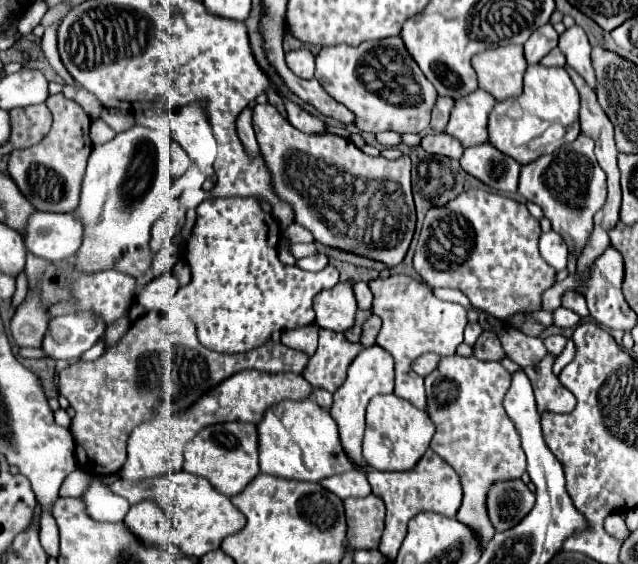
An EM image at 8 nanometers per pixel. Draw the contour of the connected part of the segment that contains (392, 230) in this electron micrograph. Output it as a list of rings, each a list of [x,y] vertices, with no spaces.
[[[257,106],[253,112],[253,130],[257,136],[261,156],[265,156],[269,172],[273,172],[273,188],[281,192],[281,200],[289,200],[289,204],[293,204],[293,210],[297,212],[295,222],[307,228],[313,234],[315,242],[383,262],[385,266],[397,266],[403,260],[415,232],[411,160],[407,154],[403,154],[397,160],[387,160],[383,156],[371,158],[363,154],[351,140],[327,132],[305,134],[293,128],[285,118],[273,116],[273,112],[259,112]]]

